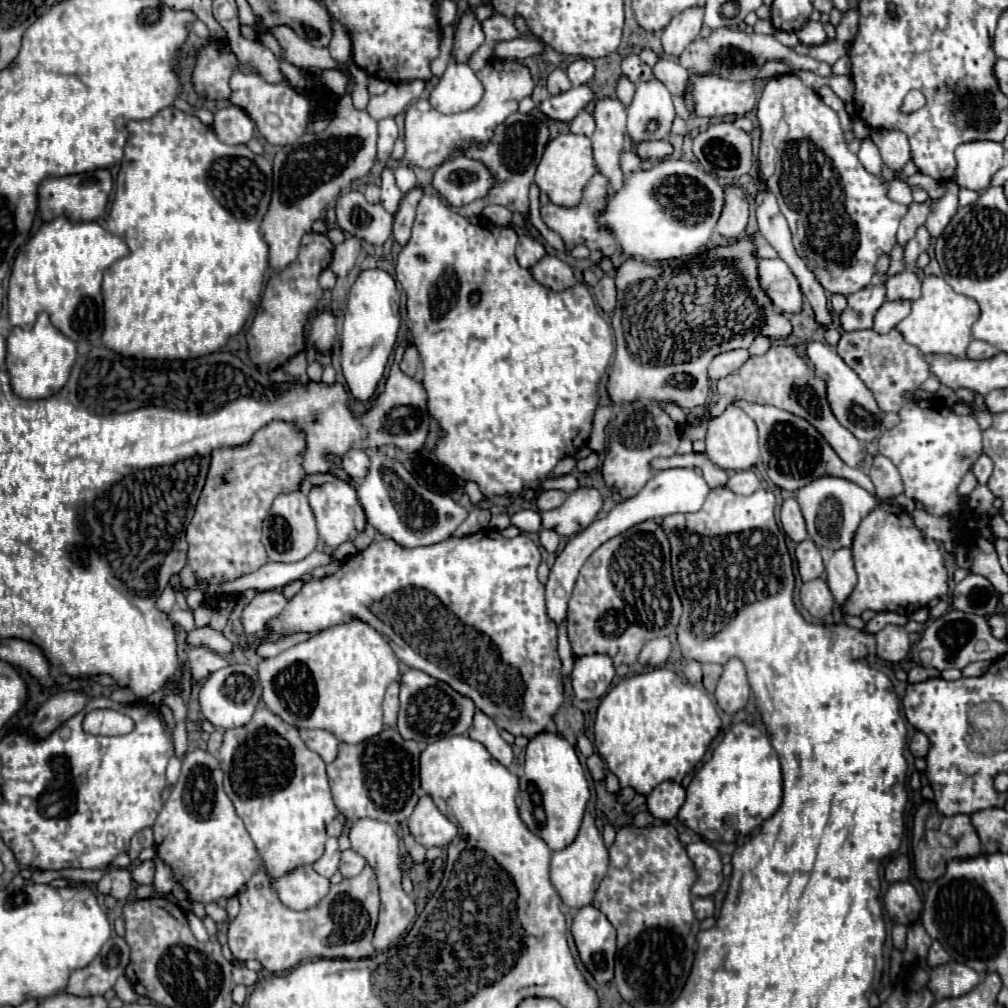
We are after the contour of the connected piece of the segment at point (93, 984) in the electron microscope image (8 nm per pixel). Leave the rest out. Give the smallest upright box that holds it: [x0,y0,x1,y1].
[66,936,130,996]

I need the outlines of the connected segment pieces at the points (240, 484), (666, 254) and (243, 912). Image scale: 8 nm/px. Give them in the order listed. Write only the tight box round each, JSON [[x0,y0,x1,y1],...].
[[180,420,306,598],[596,158,724,262],[228,866,378,974]]

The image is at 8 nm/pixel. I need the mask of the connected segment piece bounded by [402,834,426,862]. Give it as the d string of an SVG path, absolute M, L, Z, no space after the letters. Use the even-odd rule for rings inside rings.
M406 834L402 840L404 840L404 846L406 846L406 850L408 850L408 854L412 856L414 862L424 862L426 860L426 848L422 844L418 844L412 834Z

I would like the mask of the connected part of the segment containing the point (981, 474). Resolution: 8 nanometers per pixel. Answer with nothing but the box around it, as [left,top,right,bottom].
[974,454,992,484]

